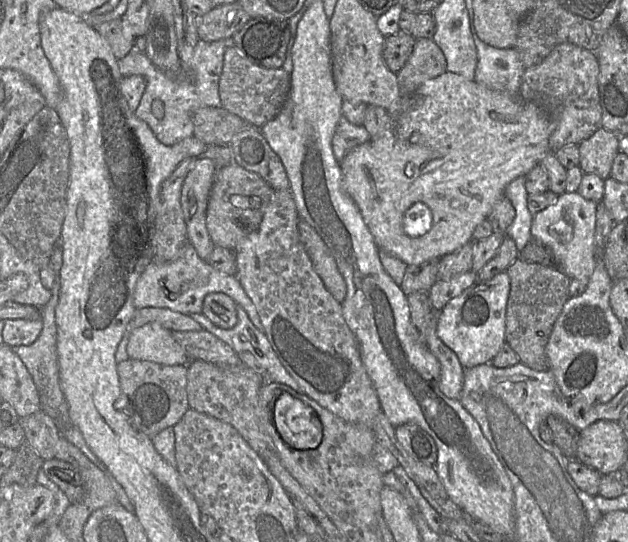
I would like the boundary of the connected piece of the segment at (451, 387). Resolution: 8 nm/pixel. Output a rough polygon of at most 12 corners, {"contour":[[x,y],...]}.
{"contour":[[432,308],[426,345],[441,366],[439,388],[459,400],[464,368],[437,336],[441,311]]}

